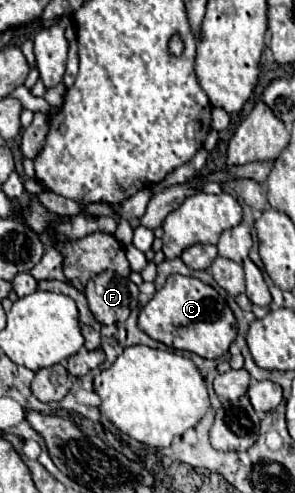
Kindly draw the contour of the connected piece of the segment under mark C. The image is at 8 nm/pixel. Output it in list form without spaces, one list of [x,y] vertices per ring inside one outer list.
[[[169,275],[165,285],[141,309],[139,327],[151,339],[161,341],[171,349],[191,351],[205,359],[219,359],[227,355],[229,345],[237,337],[235,315],[225,299],[211,285],[183,275]]]

